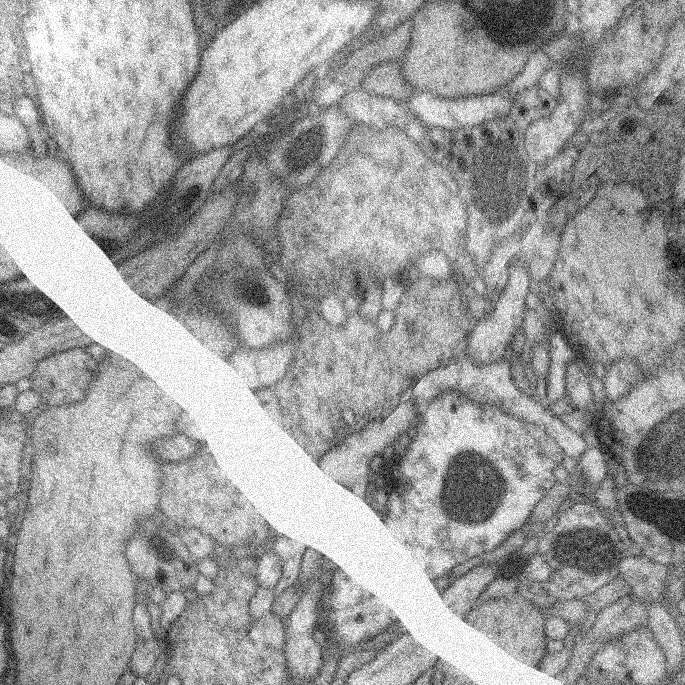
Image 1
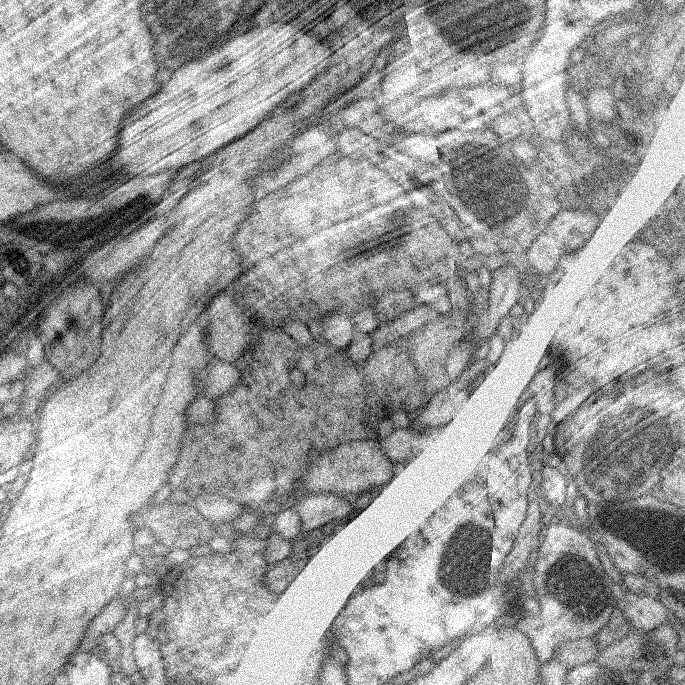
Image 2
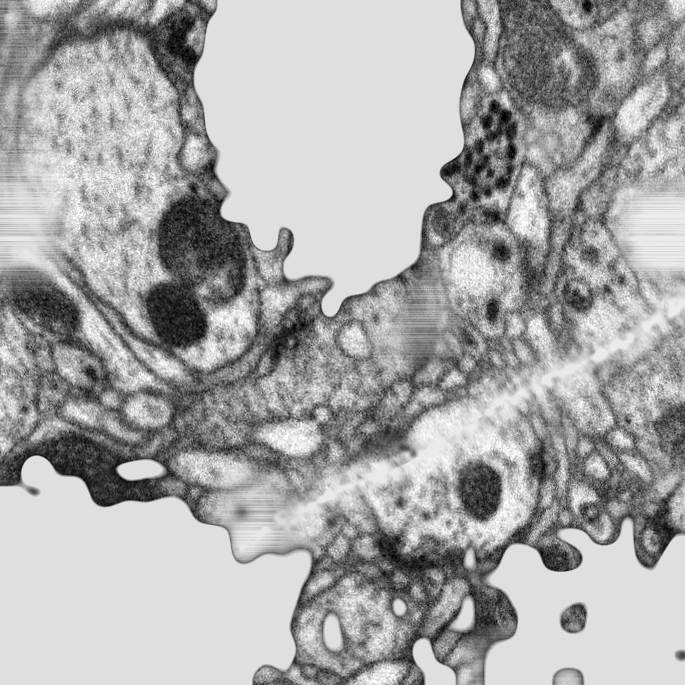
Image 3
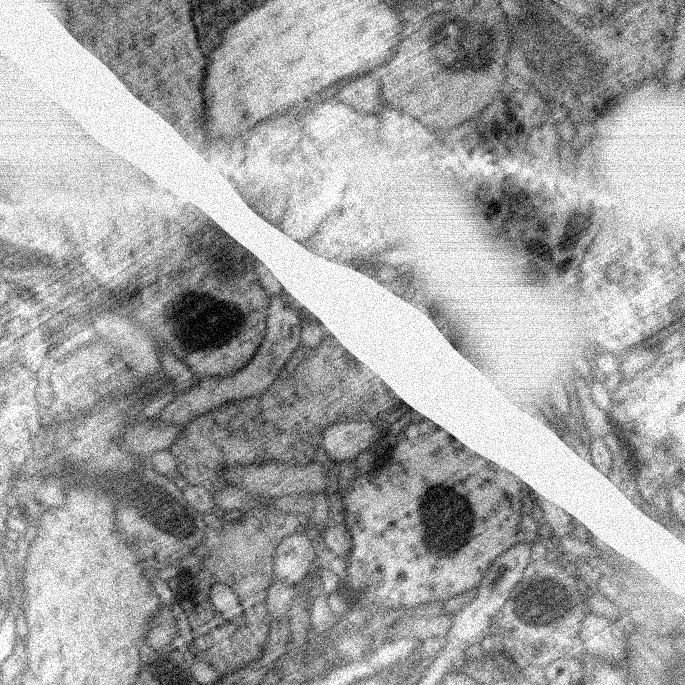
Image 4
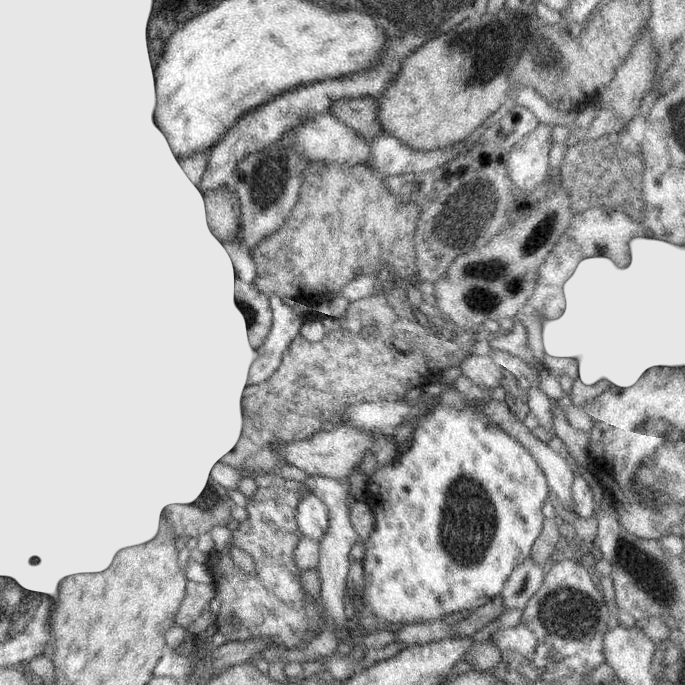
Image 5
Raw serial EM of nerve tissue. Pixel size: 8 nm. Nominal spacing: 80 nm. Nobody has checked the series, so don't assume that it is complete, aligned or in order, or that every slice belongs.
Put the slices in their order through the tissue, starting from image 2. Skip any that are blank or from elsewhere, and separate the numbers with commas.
2, 1, 5, 4, 3

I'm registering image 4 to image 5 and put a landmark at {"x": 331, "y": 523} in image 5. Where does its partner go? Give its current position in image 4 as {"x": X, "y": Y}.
{"x": 311, "y": 554}

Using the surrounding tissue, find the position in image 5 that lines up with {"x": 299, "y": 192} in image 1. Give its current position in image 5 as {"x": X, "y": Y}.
{"x": 268, "y": 223}

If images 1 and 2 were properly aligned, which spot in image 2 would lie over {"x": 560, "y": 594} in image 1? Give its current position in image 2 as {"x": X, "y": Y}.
{"x": 554, "y": 635}

